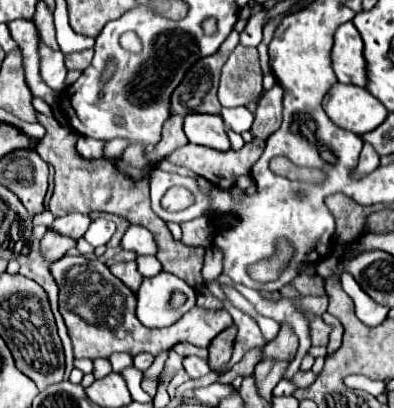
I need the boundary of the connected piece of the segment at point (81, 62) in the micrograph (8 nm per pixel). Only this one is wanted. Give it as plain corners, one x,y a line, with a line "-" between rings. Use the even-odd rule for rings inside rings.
92,49
72,53
72,55
66,55
66,57
68,57
68,61
70,61
70,57
74,59
74,67
70,67
70,69
86,69
90,65
90,61
92,61

